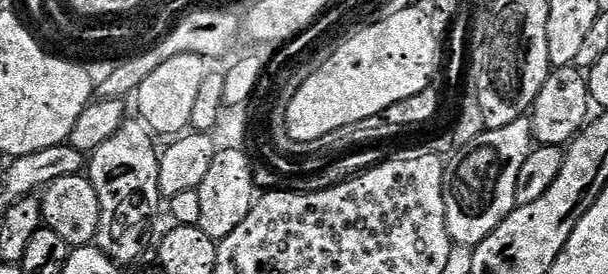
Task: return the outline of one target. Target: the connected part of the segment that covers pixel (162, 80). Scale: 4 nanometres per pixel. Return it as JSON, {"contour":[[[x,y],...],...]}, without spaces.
{"contour":[[[182,54],[173,56],[173,60],[161,64],[161,68],[149,72],[149,76],[139,86],[137,99],[139,98],[138,117],[146,122],[152,132],[156,135],[179,136],[190,127],[193,104],[197,104],[197,94],[201,92],[201,84],[209,73],[207,66],[208,59],[196,54]]]}

